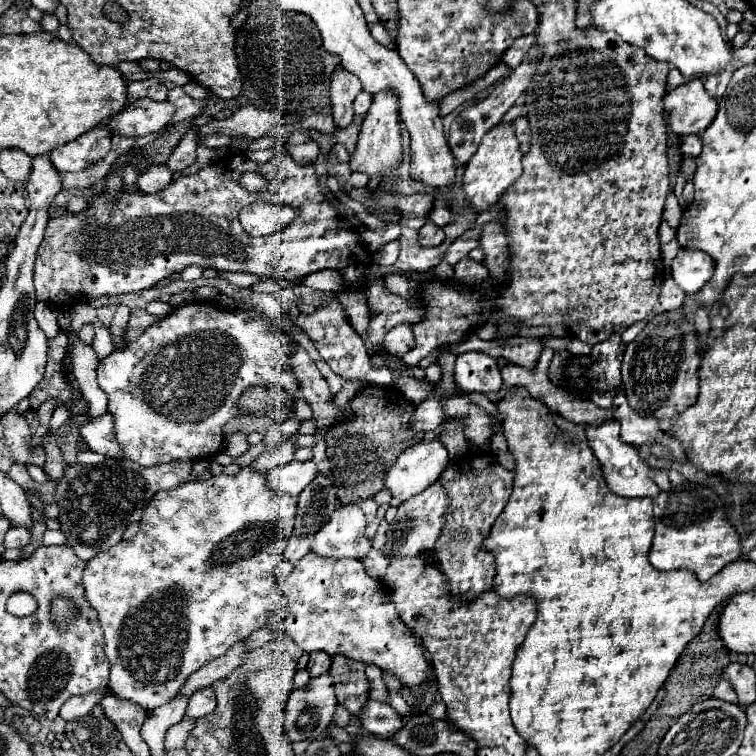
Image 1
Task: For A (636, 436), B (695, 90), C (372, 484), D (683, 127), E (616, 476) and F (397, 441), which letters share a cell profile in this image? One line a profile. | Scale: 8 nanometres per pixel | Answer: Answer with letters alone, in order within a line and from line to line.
A
B D
C F
E

